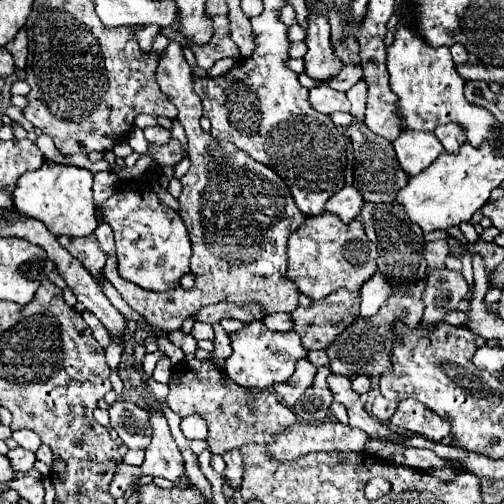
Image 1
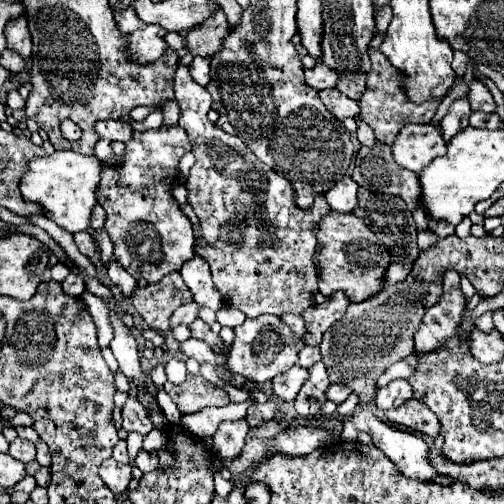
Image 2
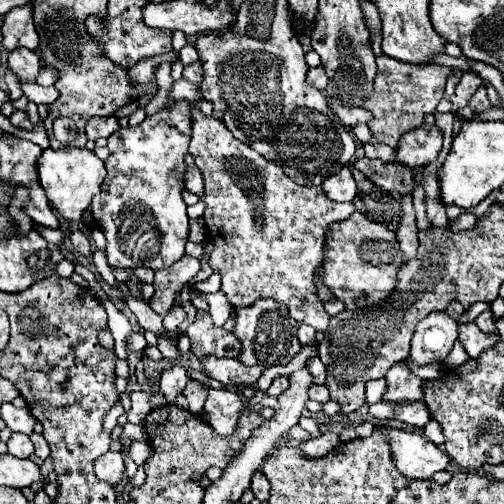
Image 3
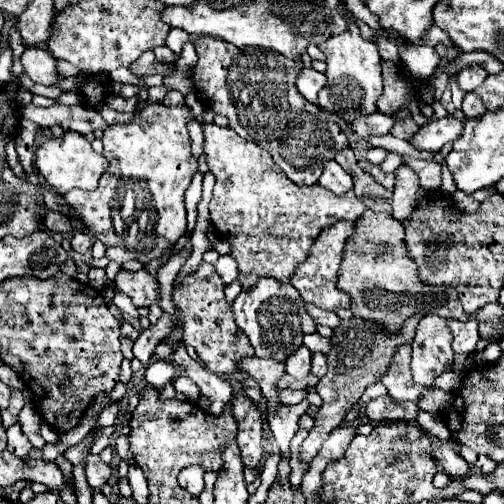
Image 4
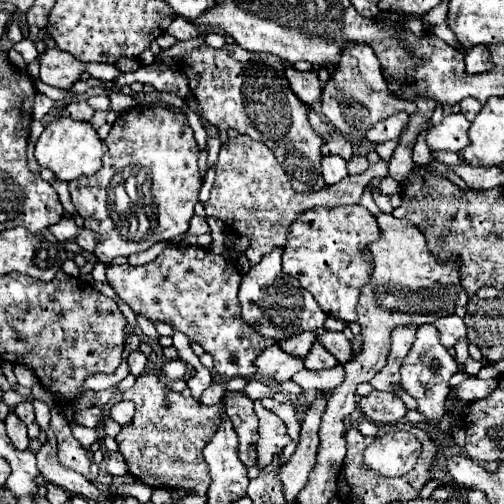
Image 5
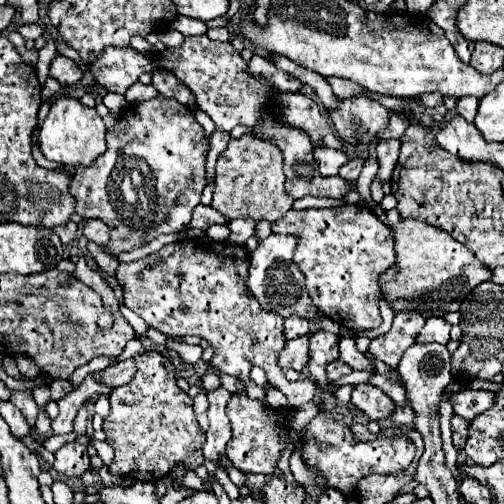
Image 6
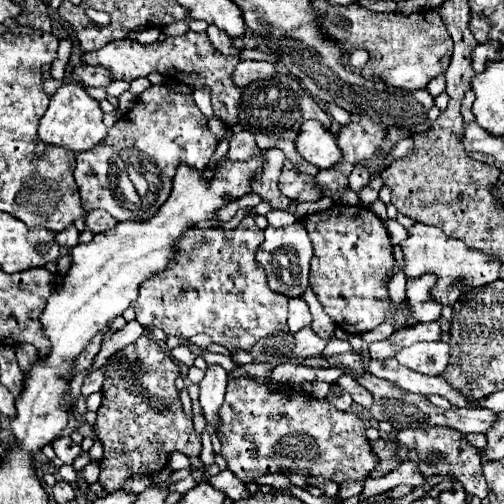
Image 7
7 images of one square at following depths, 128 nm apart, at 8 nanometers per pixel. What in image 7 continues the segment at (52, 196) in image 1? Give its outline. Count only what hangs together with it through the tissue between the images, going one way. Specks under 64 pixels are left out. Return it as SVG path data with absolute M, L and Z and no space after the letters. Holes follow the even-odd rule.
M76 82L62 84L58 88L58 92L50 98L50 106L40 120L38 136L44 144L48 144L52 148L60 146L60 148L66 148L74 154L86 152L86 150L92 150L98 144L102 144L104 138L106 138L108 128L104 126L102 116L104 116L104 112L100 110L98 102L86 94L84 86L80 86Z

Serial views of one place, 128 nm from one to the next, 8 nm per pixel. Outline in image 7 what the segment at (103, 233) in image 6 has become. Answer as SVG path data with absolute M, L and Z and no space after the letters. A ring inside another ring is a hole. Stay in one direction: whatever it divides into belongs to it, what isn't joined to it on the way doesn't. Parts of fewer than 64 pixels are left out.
M100 210L86 214L84 222L86 222L86 228L88 228L88 230L92 230L94 234L108 232L110 228L114 228L114 226L116 226L116 220L114 220L108 212L100 212Z

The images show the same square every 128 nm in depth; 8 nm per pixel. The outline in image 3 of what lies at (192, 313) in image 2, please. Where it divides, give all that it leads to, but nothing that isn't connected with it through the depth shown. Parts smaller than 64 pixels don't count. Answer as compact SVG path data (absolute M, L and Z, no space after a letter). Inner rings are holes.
M172 306L164 316L164 328L170 328L170 332L174 332L184 320L186 320L186 310L182 306Z

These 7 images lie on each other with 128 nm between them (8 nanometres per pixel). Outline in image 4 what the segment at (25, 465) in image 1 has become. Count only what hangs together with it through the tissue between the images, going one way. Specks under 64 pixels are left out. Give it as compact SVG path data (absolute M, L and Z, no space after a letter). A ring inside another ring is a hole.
M20 424L10 426L10 428L6 430L6 434L8 434L8 450L10 450L14 456L18 456L18 458L28 456L28 452L32 450L32 444L28 444L28 438L24 436Z

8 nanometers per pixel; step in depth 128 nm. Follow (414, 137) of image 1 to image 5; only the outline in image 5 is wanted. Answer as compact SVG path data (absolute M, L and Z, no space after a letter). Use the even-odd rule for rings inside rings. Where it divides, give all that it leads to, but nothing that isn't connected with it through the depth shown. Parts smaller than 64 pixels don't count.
M464 114L444 116L440 124L426 132L426 144L430 150L458 152L468 146L468 128L470 122L464 118Z

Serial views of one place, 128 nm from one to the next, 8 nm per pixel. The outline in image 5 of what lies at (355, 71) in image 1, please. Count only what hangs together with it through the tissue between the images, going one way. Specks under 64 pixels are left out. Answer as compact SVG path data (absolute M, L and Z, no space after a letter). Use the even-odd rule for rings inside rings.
M286 68L286 78L292 86L292 90L296 92L296 96L300 100L304 100L306 104L314 104L320 100L322 96L322 84L320 78L316 74L316 70L308 70L308 72L298 72L296 68Z

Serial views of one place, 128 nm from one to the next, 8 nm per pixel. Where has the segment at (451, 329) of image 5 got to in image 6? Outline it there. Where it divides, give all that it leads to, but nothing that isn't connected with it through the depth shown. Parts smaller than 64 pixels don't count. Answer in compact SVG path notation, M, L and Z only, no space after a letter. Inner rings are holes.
M428 318L422 332L418 334L416 342L438 342L438 344L446 344L450 340L450 324L444 318Z

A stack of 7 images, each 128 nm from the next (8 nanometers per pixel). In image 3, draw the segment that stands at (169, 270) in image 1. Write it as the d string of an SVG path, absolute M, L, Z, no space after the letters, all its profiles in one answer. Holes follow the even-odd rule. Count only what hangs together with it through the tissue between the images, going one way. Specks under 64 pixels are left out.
M180 100L172 110L162 110L154 116L148 116L140 126L120 128L116 134L110 136L108 148L112 156L106 160L108 176L102 184L102 192L92 198L90 208L96 224L102 228L108 240L106 256L112 268L146 266L152 270L162 270L170 268L186 254L184 246L188 242L188 216L186 216L186 204L182 200L182 190L186 172L184 156L188 154L188 144L190 144L190 124L192 120L188 120L188 106ZM118 210L130 214L132 224L124 224L126 232L122 232L122 224L118 224Z

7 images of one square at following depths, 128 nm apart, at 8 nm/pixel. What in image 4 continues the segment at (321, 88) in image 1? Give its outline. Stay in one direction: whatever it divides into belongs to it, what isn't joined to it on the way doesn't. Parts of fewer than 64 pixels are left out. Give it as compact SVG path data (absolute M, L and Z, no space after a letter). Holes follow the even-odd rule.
M380 112L368 114L368 116L360 116L352 122L352 130L362 136L364 140L368 140L368 136L386 136L392 130L394 120L390 116L384 116Z

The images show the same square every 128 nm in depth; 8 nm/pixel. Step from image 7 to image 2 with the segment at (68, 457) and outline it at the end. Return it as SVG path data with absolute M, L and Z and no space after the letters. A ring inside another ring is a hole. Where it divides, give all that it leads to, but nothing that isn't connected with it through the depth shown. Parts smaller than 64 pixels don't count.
M110 458L110 460L106 460L100 466L100 478L112 490L114 496L120 496L128 488L128 484L132 480L132 466L130 464L124 464L122 466L114 458Z

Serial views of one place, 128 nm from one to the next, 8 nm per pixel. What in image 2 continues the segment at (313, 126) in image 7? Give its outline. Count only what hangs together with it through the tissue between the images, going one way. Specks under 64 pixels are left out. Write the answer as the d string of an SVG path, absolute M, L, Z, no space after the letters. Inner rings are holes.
M342 178L340 184L336 184L324 194L324 198L332 210L348 214L356 208L356 202L358 202L356 194L358 194L358 184L352 178Z

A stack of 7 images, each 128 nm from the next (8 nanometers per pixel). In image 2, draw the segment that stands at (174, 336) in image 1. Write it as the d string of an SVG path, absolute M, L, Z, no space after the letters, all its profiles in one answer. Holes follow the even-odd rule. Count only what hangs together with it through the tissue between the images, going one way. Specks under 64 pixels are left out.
M188 338L186 342L180 342L180 350L188 356L188 358L196 358L198 362L216 362L216 354L210 350L210 346L204 340L196 340L196 338Z

